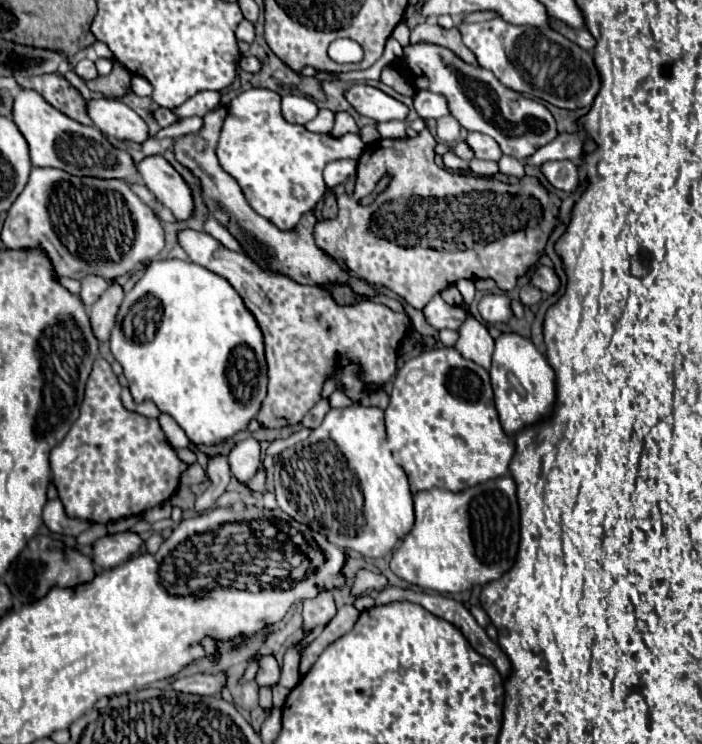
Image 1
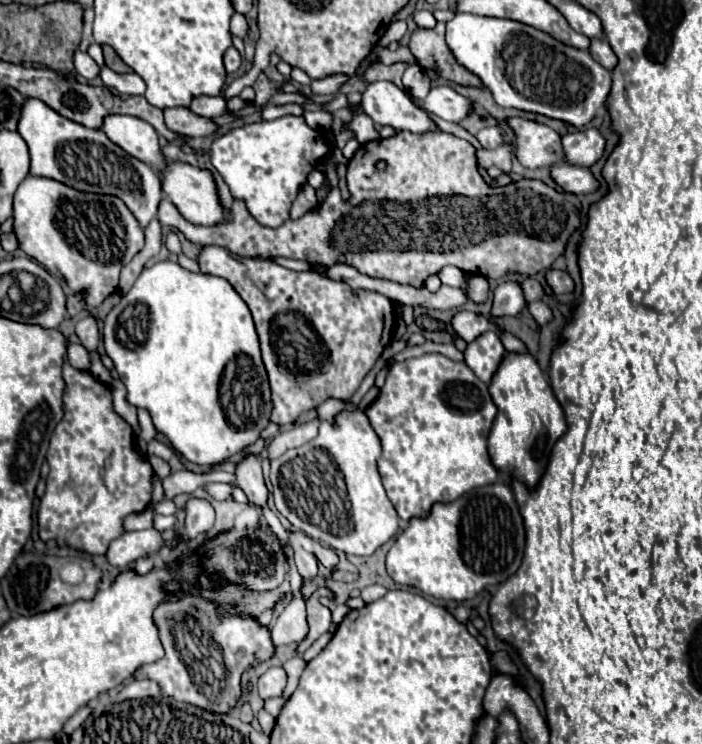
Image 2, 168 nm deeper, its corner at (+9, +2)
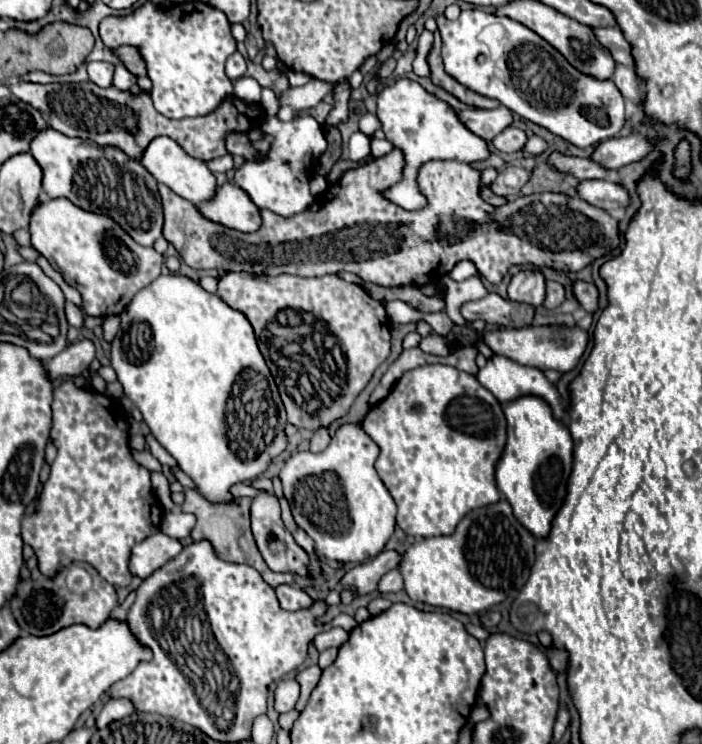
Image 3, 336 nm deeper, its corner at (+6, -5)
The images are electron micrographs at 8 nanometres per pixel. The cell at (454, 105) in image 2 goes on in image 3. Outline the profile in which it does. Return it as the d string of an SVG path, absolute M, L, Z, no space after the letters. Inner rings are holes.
M497 107L493 111L481 111L481 109L465 109L459 111L461 121L475 133L481 135L485 141L495 139L503 129L507 129L513 123L513 111L507 107Z

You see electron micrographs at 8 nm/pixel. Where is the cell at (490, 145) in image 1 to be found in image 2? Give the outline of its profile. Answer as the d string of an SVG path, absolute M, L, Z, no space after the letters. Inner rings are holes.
M486 126L486 128L482 128L476 134L476 138L482 144L482 148L496 148L496 146L500 146L504 142L502 130L498 126Z

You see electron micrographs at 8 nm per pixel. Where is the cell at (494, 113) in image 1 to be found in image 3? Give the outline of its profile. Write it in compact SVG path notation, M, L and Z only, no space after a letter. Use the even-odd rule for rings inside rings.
M553 153L551 155L551 165L555 165L559 171L571 173L577 179L605 179L607 177L607 169L591 159L579 159L579 157L567 157L561 153Z

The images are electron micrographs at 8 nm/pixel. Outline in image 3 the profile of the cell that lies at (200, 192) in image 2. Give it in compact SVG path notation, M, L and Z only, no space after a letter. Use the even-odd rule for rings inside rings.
M231 183L221 185L213 197L213 203L201 203L199 211L215 223L243 233L253 233L261 227L259 207L241 187Z

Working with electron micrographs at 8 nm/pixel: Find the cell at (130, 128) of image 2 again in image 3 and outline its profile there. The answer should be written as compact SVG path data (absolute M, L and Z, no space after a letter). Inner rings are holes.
M157 137L153 139L153 143L149 143L149 147L143 153L141 163L145 165L145 169L161 183L165 183L169 189L173 189L177 195L181 195L183 199L191 201L193 205L199 205L203 201L211 201L215 191L217 191L217 179L215 175L209 171L207 163L201 159L191 157L189 153L185 153L173 139L169 137Z

